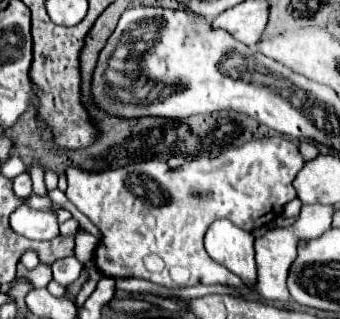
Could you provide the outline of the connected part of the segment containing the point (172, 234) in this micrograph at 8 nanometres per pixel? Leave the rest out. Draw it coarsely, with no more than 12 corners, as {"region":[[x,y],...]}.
{"region":[[281,135],[179,169],[67,167],[105,277],[243,281],[205,231],[253,231],[295,199]]}

